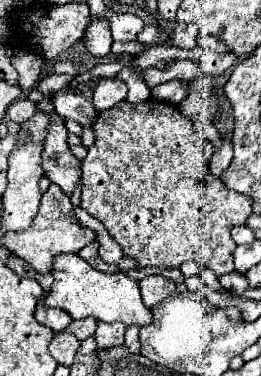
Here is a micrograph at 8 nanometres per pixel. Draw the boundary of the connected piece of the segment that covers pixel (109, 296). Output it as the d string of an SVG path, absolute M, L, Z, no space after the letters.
M75 253L55 255L55 265L51 273L55 281L51 285L51 291L43 295L45 307L59 307L65 313L69 313L73 319L95 317L97 321L103 323L123 321L125 325L147 325L153 321L151 311L143 305L139 283L123 273L115 273L115 275L101 273Z

